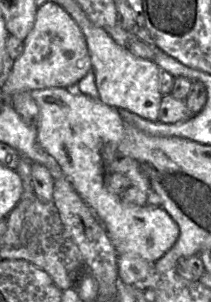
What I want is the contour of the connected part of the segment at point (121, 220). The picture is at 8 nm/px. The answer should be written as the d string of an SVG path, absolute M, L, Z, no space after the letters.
M52 87L35 89L30 94L39 108L38 142L56 159L64 176L101 222L117 254L134 253L154 265L175 244L179 230L160 205L126 203L107 188L102 150L108 144L118 145L124 136L124 121L118 109L73 89Z

